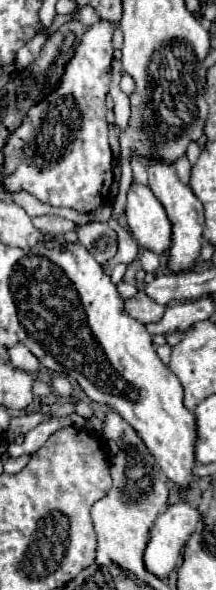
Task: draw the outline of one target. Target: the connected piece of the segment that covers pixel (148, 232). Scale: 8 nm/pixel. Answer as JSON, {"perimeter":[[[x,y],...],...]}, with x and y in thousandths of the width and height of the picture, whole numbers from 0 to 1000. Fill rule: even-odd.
{"perimeter":[[[606,308],[606,319],[588,325],[579,366],[653,420],[690,420],[727,431],[755,431],[782,424],[792,376],[745,342],[690,322],[690,315]]]}

